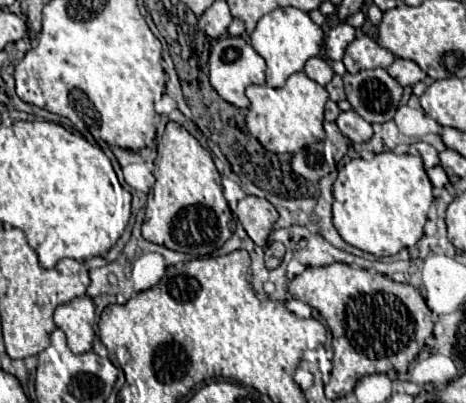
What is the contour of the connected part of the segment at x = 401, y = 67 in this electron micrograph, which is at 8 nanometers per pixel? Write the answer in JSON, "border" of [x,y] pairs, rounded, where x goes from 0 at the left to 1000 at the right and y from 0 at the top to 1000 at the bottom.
{"border":[[[848,146],[843,161],[830,171],[830,181],[843,196],[852,196],[865,216],[873,216],[873,211],[886,216],[891,206],[899,206],[908,196],[908,176],[899,171],[899,161],[878,146]]]}

